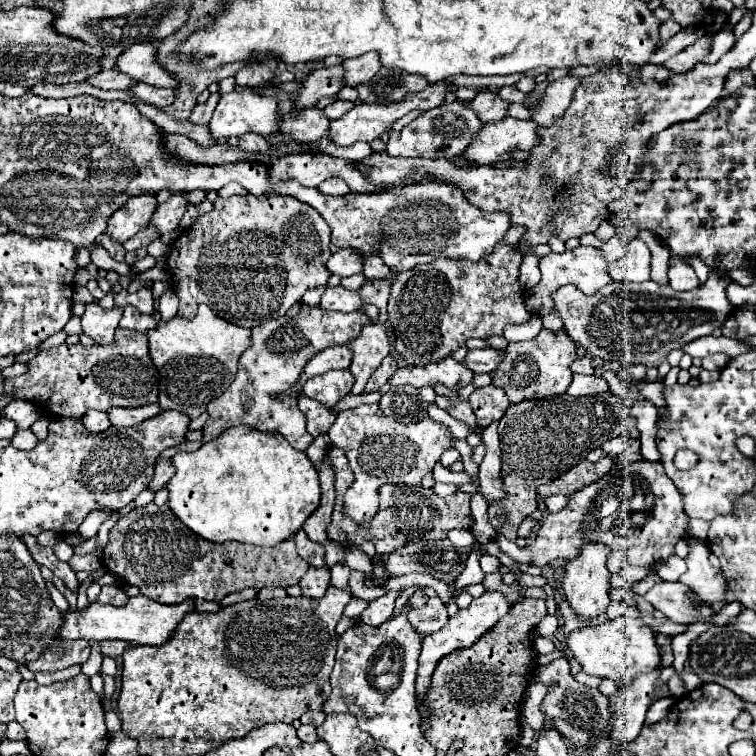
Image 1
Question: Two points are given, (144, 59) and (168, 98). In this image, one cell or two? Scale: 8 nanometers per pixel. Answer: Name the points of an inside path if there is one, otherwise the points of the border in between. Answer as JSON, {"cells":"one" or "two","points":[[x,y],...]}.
{"cells":"two","points":[[137,81],[145,82],[146,84],[151,84],[152,86],[158,88],[174,89]]}

